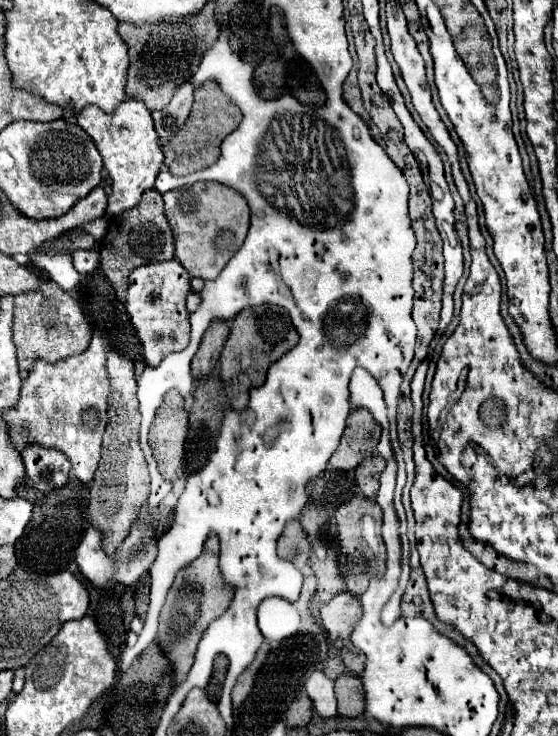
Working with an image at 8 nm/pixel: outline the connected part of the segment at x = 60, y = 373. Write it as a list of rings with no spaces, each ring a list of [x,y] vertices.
[[[93,330],[87,352],[75,358],[49,364],[39,360],[29,376],[23,380],[21,398],[15,408],[3,412],[3,420],[11,432],[21,432],[15,446],[21,452],[29,442],[43,444],[47,448],[59,448],[75,468],[75,476],[89,484],[101,458],[101,440],[107,424],[107,394],[109,380],[105,370],[105,344]]]

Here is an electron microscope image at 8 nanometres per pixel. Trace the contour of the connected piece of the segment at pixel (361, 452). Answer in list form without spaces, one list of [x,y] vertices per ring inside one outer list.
[[[359,408],[349,414],[345,434],[329,464],[337,470],[353,470],[361,460],[369,458],[379,442],[381,428],[373,424],[371,412]]]

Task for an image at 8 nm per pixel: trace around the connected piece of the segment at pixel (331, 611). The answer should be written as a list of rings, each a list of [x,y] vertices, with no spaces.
[[[341,592],[331,602],[321,608],[321,622],[327,630],[327,636],[335,640],[345,640],[351,636],[355,624],[361,618],[361,602],[349,592]]]

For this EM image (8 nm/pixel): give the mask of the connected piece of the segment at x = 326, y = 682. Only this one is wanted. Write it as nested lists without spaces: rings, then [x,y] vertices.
[[[313,672],[305,684],[307,696],[313,700],[315,710],[323,718],[333,718],[337,714],[337,700],[333,692],[333,680],[329,680],[323,672]]]

